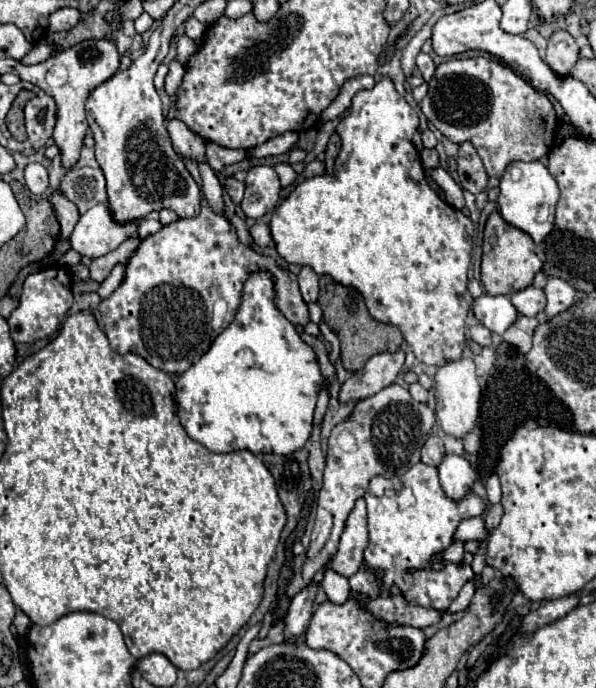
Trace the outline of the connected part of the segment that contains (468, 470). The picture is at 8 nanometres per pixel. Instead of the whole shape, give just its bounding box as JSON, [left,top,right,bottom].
[438,454,476,500]

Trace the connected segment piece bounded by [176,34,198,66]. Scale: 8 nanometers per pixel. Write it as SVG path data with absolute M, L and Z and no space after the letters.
M186 34L178 38L178 60L182 60L182 64L186 66L186 60L198 50L198 42L196 40L190 40Z

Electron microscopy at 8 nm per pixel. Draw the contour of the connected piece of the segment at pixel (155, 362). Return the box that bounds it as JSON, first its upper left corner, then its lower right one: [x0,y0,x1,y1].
[100,206,308,374]

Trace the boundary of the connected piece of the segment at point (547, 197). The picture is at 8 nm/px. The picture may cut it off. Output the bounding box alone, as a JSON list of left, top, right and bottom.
[498,162,560,244]

